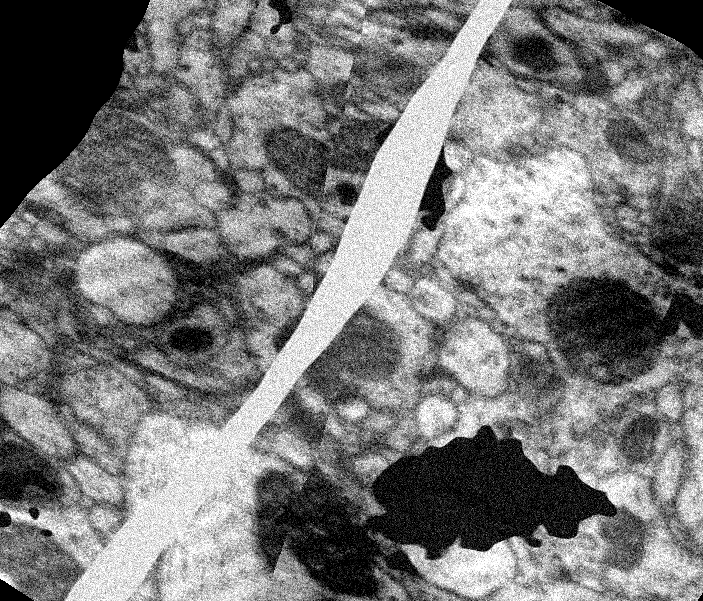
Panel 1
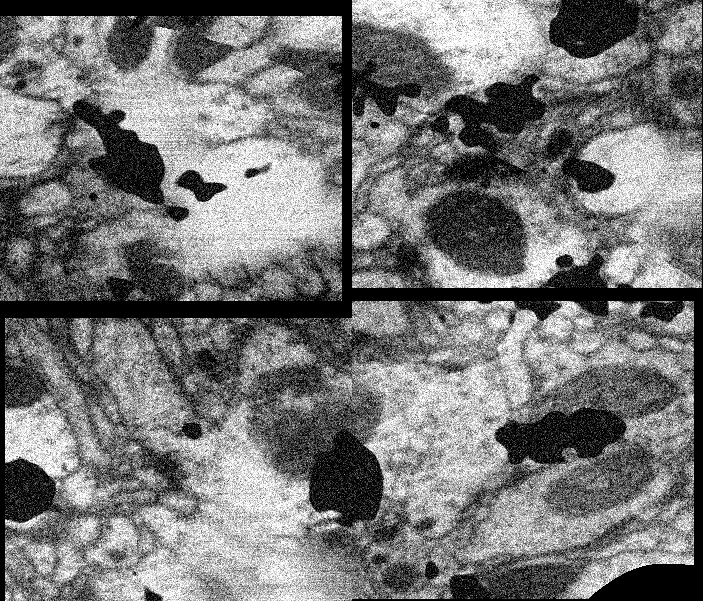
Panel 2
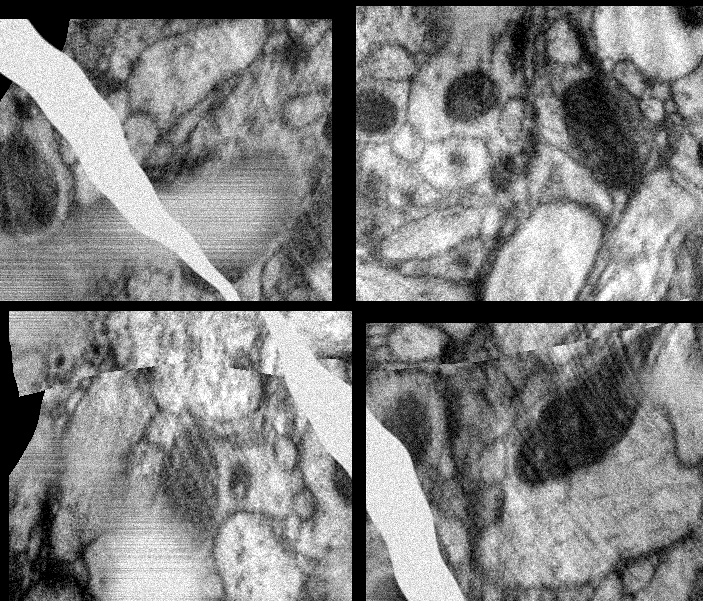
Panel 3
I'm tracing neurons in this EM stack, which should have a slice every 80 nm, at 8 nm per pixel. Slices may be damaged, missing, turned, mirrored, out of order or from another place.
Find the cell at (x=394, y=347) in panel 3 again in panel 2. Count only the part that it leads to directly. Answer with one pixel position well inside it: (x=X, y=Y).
(x=366, y=232)

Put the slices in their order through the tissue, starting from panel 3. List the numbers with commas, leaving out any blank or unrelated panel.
3, 1, 2

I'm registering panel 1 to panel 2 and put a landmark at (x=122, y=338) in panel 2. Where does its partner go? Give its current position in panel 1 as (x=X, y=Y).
(x=699, y=521)

